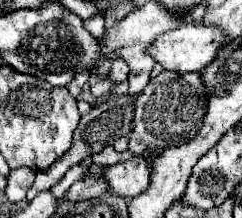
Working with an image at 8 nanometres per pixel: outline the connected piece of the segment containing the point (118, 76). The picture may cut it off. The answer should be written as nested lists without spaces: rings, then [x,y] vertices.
[[[114,60],[112,62],[112,66],[110,66],[110,72],[108,72],[108,76],[106,76],[110,82],[114,82],[114,84],[120,84],[120,82],[126,82],[126,78],[128,78],[128,70],[126,70],[126,62],[118,62],[118,60]]]

